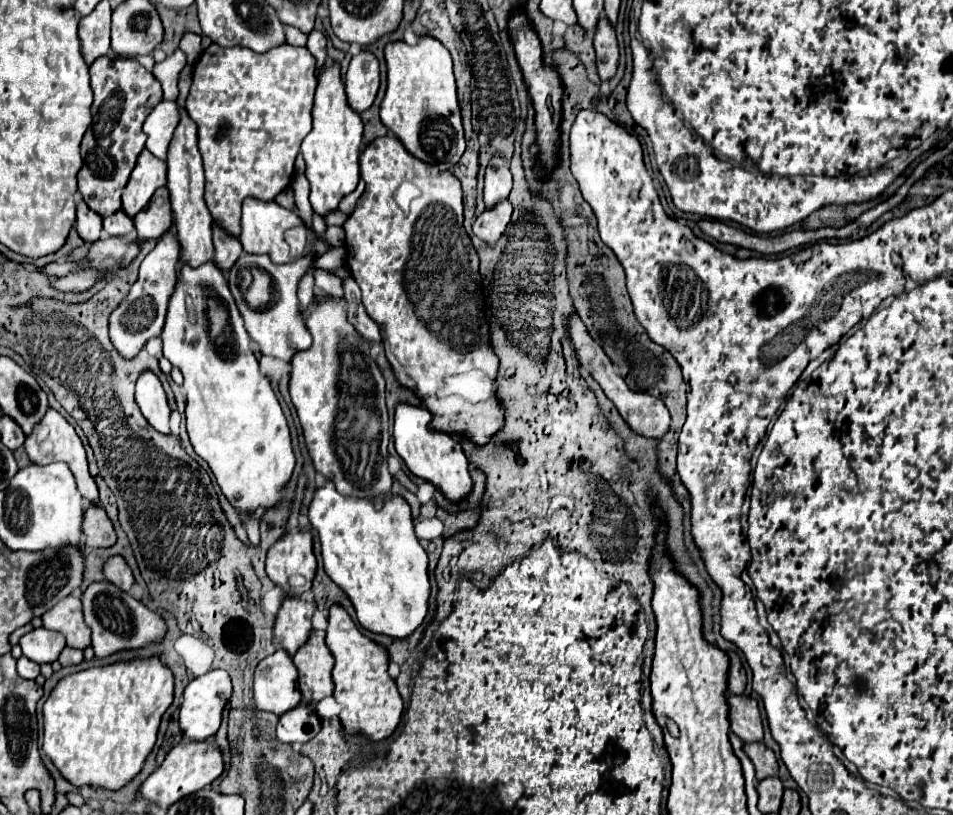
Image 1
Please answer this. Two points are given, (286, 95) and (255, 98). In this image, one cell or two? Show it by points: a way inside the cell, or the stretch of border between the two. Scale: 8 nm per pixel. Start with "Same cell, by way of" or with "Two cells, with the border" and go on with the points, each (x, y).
Same cell, by way of (264, 105)

